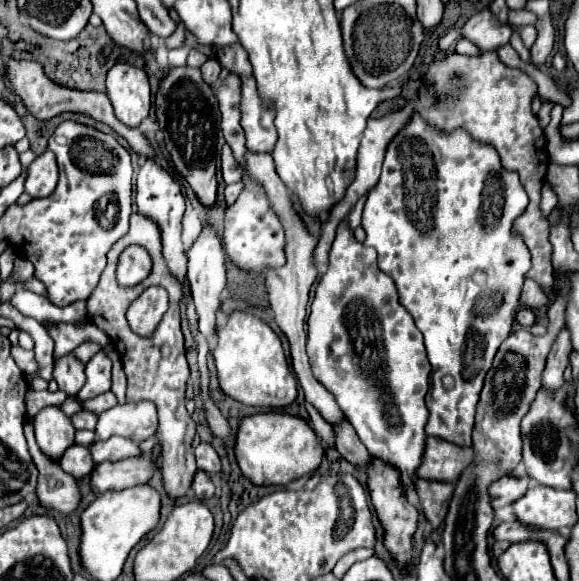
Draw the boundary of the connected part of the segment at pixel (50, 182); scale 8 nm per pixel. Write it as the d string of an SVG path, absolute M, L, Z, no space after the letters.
M45 151L39 155L29 167L27 167L27 179L25 179L25 193L33 199L51 195L57 187L57 163L55 155L51 151Z

